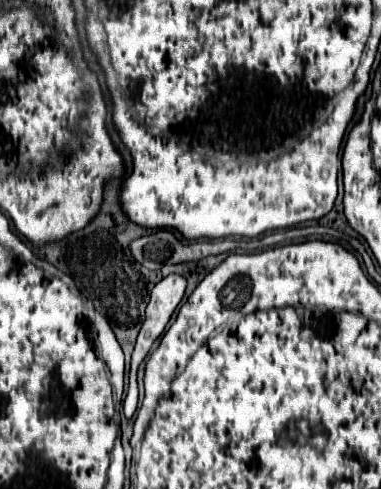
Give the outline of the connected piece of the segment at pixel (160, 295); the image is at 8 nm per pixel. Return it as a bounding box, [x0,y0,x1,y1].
[123,274,185,418]

